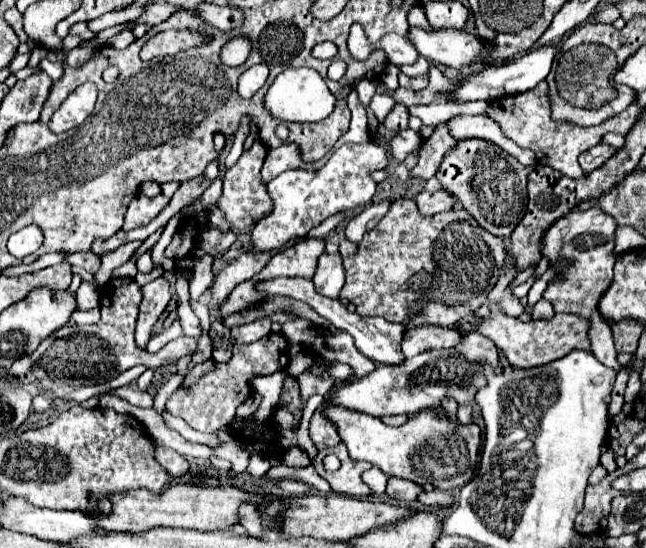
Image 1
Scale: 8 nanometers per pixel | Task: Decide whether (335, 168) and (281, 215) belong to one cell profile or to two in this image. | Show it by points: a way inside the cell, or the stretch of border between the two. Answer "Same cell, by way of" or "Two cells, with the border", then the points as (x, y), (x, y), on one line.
Same cell, by way of (291, 207)

